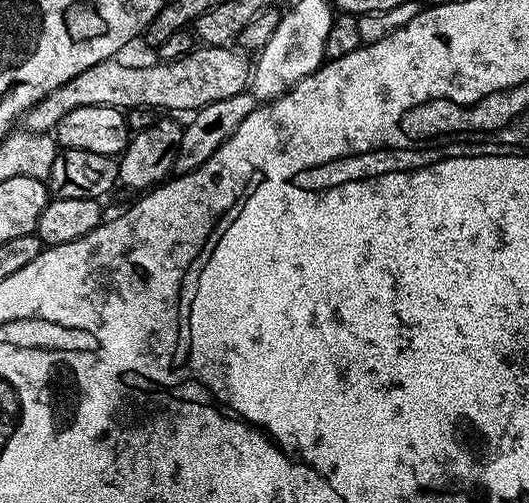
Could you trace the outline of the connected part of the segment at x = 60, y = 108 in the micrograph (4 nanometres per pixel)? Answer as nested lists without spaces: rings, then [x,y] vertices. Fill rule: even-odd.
[[[201,45],[184,58],[172,62],[157,61],[156,66],[127,66],[121,60],[99,62],[86,68],[86,72],[78,72],[74,80],[66,80],[66,84],[54,88],[50,96],[31,106],[26,115],[26,126],[34,133],[47,134],[55,131],[66,112],[87,106],[146,106],[160,112],[196,112],[201,106],[238,96],[249,89],[250,62],[243,57],[247,58],[236,48]]]

